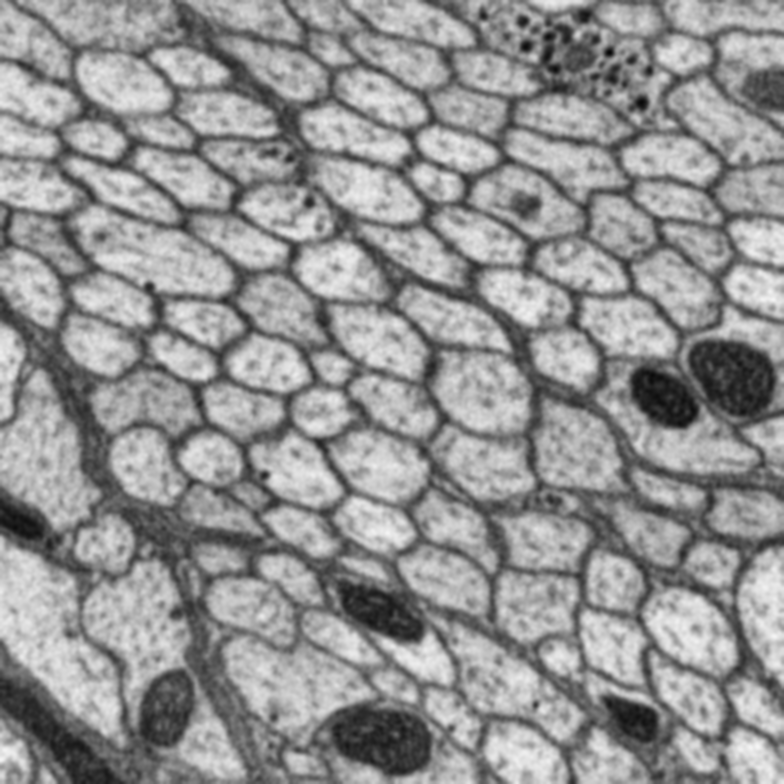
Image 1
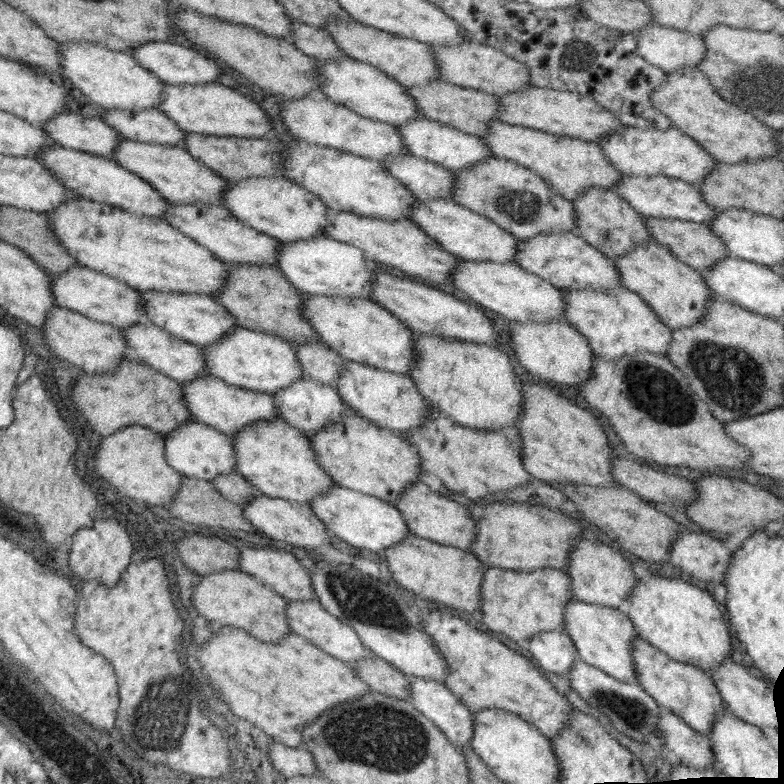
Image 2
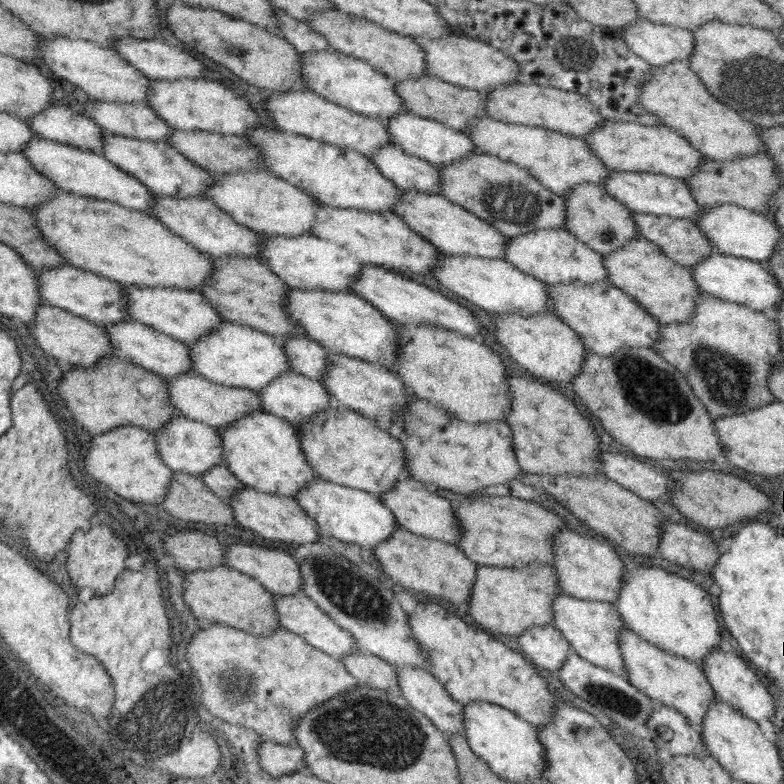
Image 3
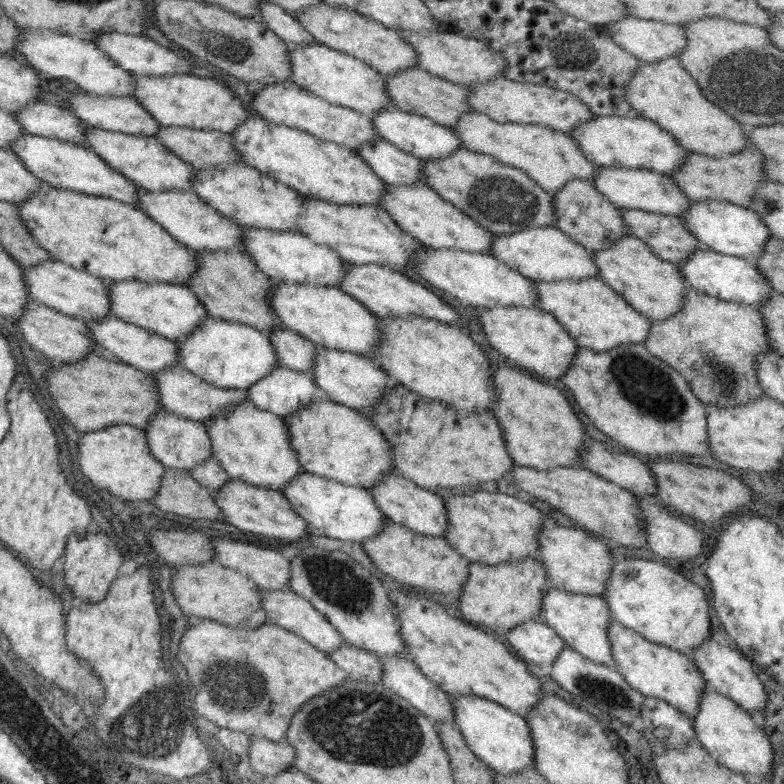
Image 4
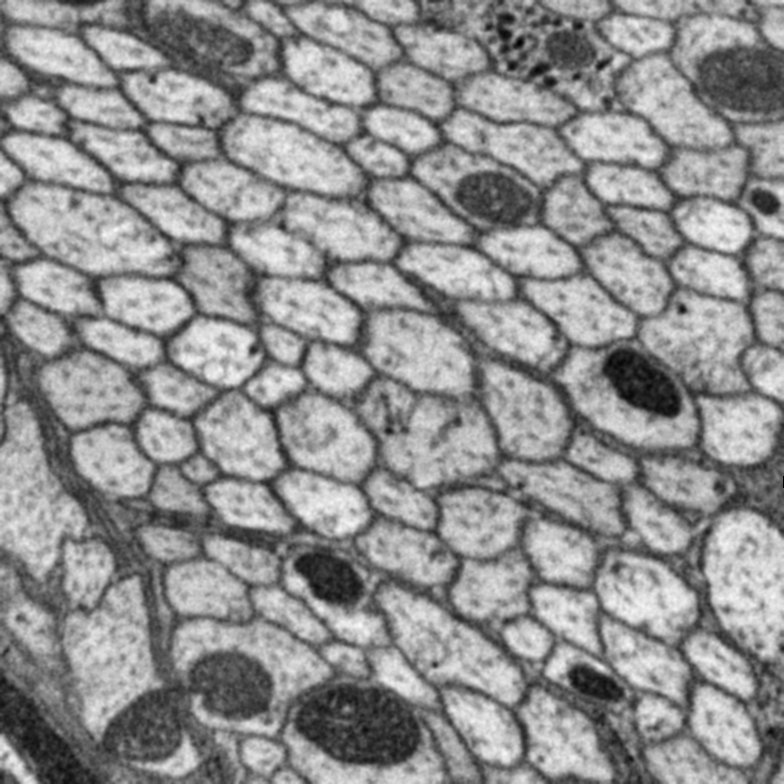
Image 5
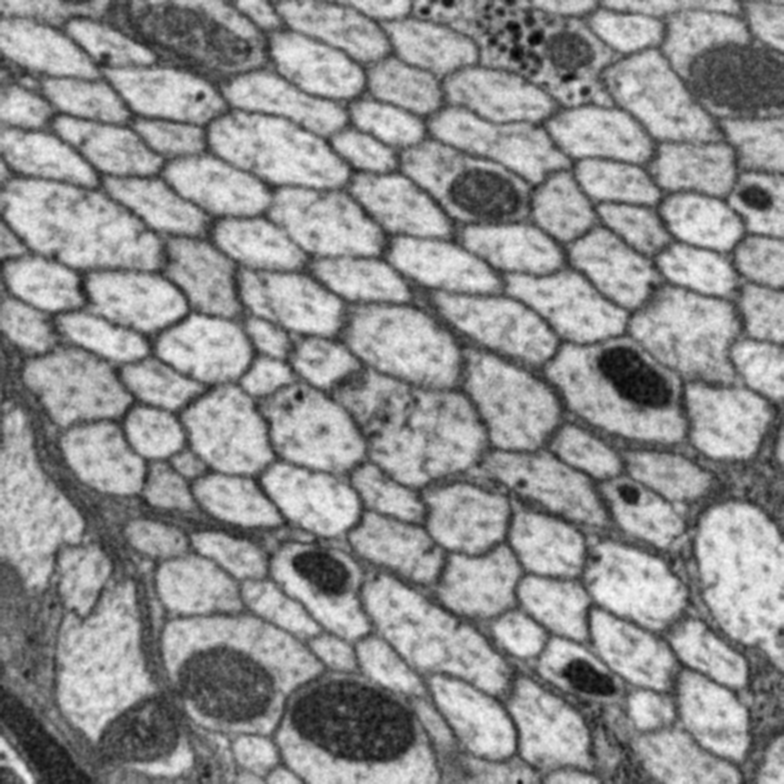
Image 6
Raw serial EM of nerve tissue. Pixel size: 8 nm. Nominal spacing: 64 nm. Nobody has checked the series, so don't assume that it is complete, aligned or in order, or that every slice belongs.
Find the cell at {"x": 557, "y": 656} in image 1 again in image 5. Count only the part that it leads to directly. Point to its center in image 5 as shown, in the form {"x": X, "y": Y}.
{"x": 523, "y": 636}

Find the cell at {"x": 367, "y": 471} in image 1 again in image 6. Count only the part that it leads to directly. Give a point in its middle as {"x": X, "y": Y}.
{"x": 308, "y": 429}

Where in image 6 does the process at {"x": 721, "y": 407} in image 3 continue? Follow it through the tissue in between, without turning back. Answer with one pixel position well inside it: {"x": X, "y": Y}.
{"x": 690, "y": 333}

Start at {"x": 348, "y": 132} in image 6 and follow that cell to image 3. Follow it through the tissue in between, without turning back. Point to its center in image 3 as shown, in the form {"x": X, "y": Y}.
{"x": 407, "y": 172}

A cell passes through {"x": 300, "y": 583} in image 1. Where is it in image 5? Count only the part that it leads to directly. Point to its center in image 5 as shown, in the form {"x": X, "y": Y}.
{"x": 257, "y": 567}

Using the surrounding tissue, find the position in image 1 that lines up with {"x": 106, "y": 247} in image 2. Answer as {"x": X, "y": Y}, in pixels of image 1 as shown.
{"x": 106, "y": 247}

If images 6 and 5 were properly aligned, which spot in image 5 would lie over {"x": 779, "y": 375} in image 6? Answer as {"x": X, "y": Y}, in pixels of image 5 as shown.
{"x": 779, "y": 375}

